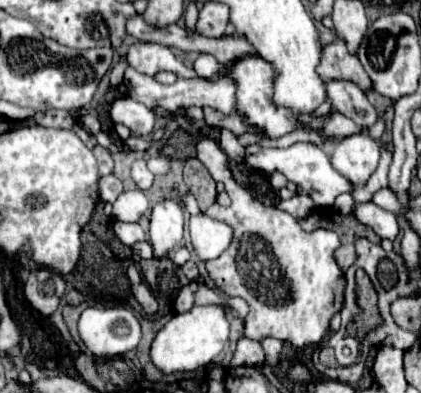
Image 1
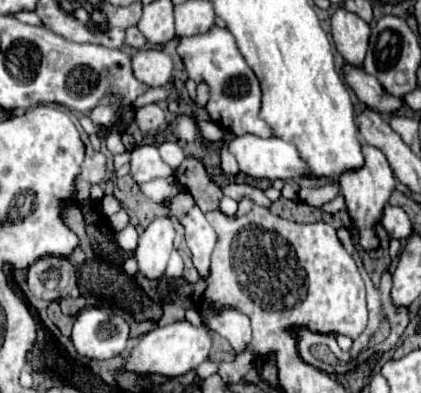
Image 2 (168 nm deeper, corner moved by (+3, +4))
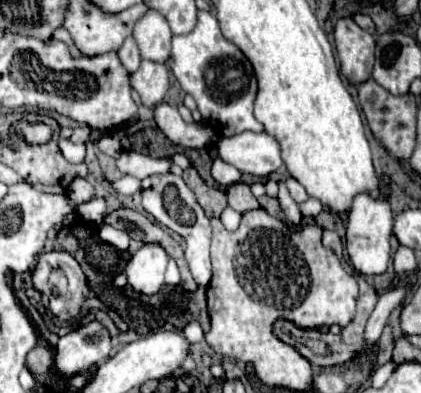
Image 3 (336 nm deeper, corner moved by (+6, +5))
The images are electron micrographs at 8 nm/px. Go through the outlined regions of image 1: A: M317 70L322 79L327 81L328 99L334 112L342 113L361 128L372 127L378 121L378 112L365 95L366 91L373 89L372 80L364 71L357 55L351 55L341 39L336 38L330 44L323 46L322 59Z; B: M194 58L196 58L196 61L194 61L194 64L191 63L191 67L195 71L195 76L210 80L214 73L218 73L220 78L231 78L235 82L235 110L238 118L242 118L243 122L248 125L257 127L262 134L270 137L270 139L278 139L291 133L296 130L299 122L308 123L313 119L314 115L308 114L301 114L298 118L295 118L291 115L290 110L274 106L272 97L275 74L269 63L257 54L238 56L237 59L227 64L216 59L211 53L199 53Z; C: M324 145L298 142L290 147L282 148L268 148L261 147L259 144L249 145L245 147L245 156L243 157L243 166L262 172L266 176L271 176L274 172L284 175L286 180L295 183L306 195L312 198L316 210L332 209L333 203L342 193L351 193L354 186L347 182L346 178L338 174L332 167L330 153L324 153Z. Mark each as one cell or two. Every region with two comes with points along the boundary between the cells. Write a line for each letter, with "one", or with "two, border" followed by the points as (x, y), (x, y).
A: two, border (327, 82), (329, 80), (350, 81), (364, 92)
B: one
C: one

